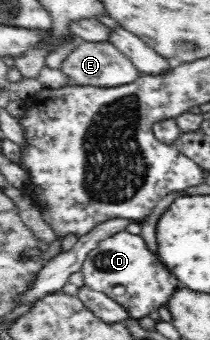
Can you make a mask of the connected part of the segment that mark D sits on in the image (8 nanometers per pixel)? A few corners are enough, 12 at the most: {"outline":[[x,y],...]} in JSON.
{"outline":[[129,231],[101,240],[86,287],[136,319],[175,291],[170,274]]}

